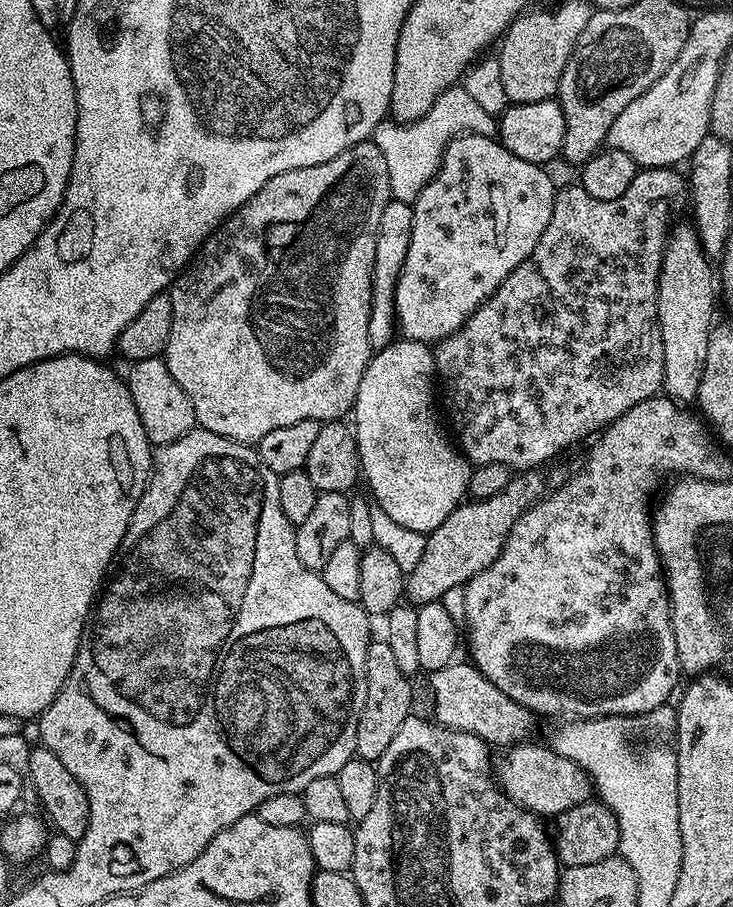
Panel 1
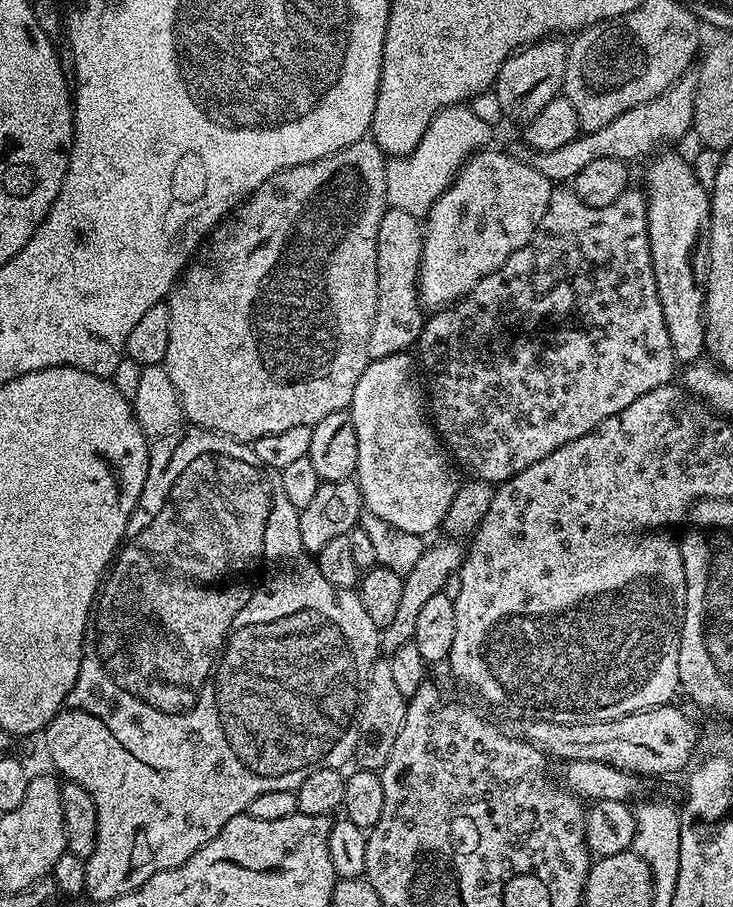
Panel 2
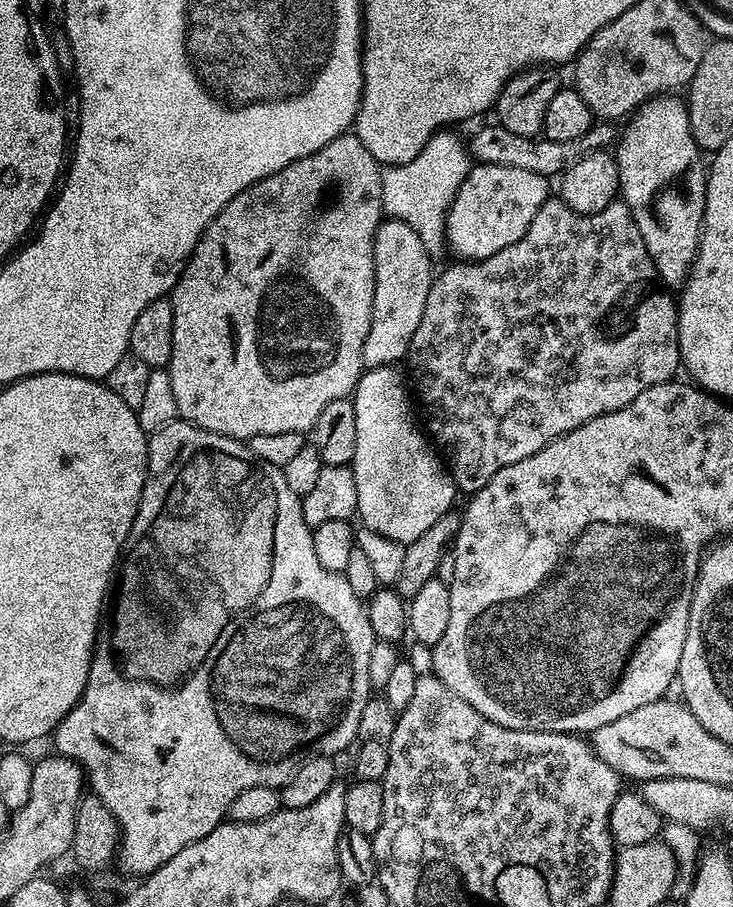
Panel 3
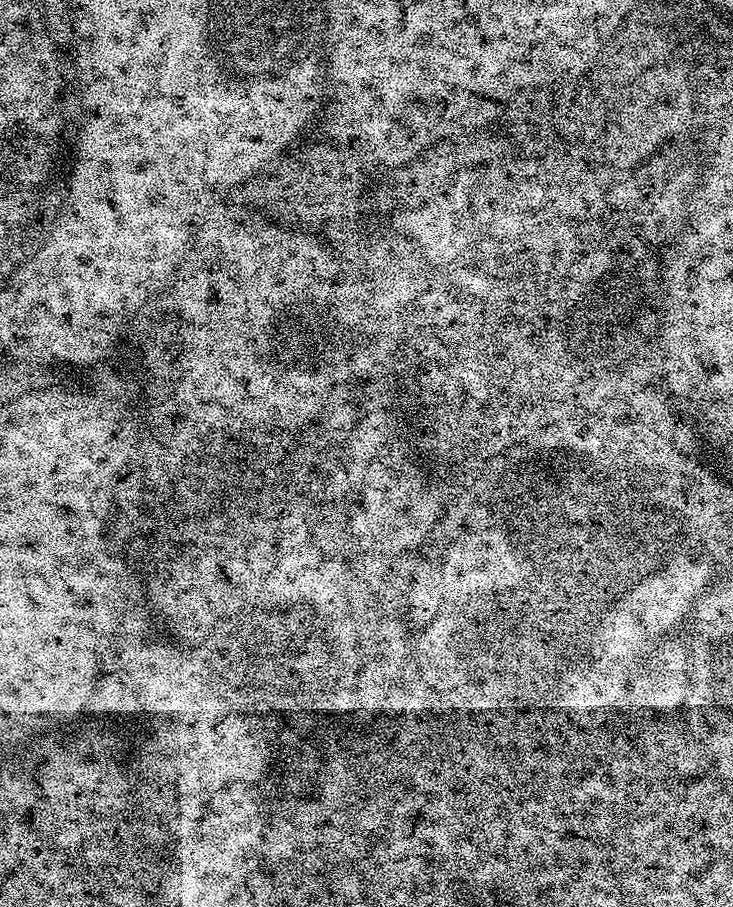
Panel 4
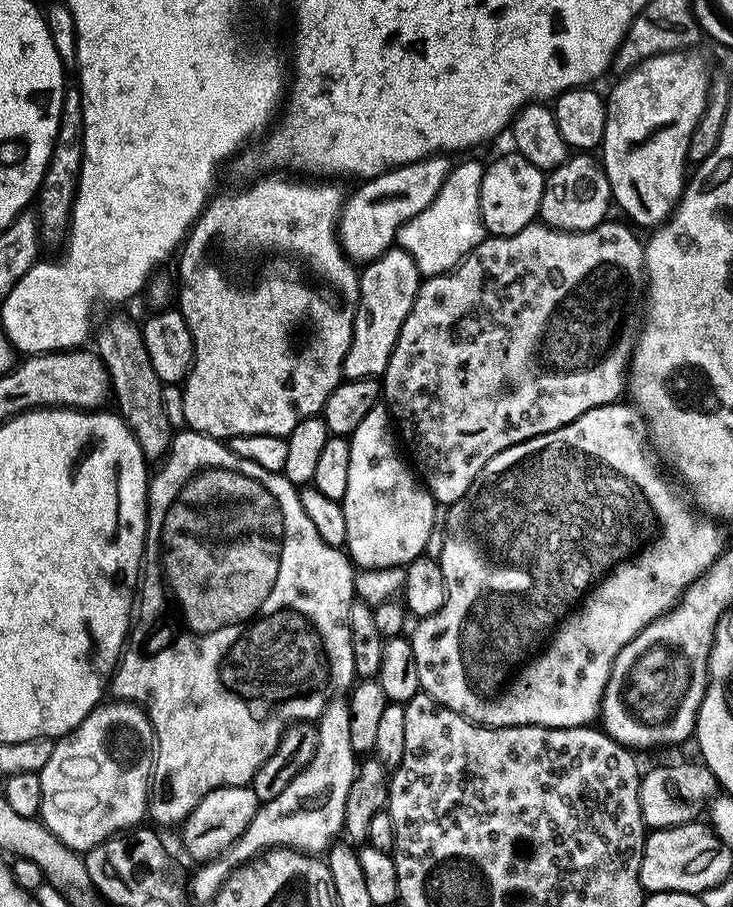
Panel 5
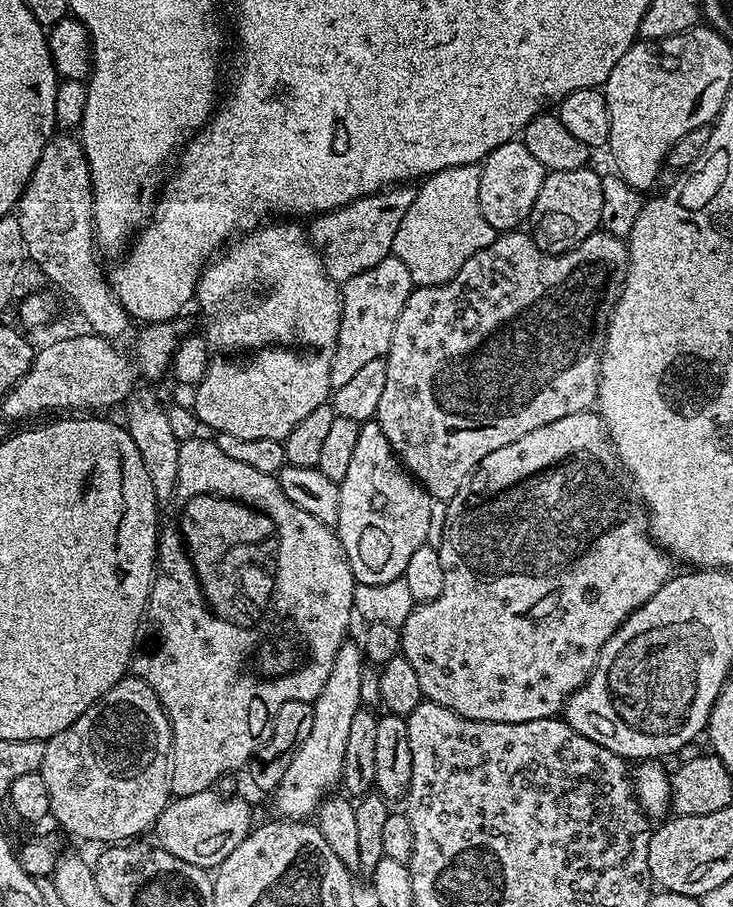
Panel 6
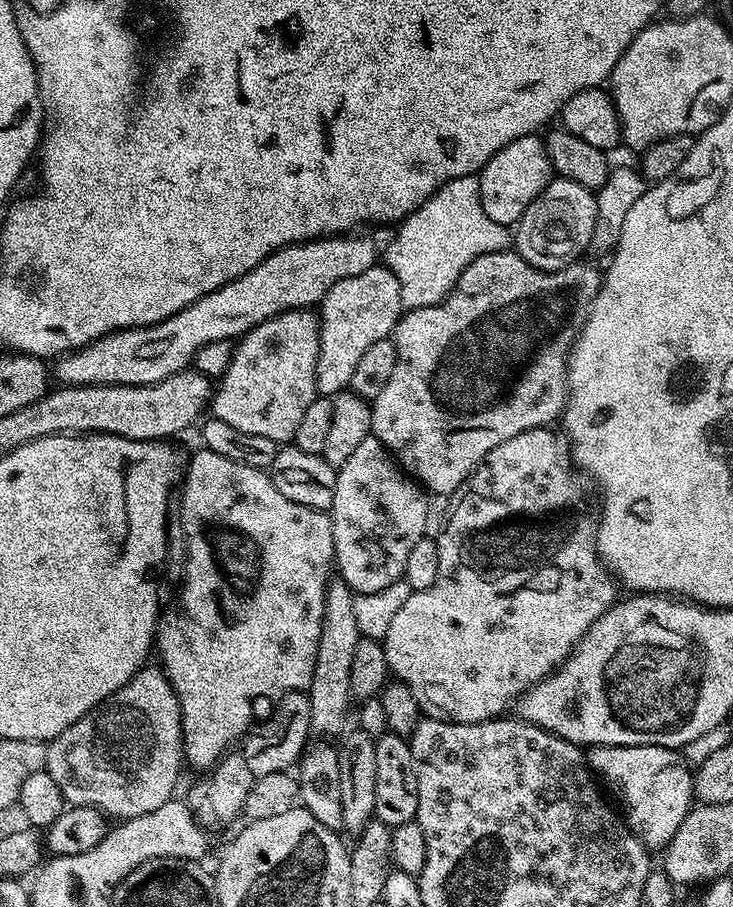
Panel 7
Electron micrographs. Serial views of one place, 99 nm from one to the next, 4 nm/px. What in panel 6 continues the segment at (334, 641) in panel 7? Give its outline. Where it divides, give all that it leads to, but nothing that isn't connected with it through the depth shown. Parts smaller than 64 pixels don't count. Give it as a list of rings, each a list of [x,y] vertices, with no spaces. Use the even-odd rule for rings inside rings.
[[[352,638],[345,639],[338,654],[334,654],[334,666],[330,666],[330,676],[326,678],[326,686],[322,686],[322,694],[318,694],[312,704],[314,726],[310,726],[306,742],[302,742],[299,750],[292,755],[286,774],[282,774],[282,782],[274,790],[277,817],[289,820],[311,817],[319,808],[321,800],[335,789],[332,787],[341,783],[342,758],[346,758],[350,722],[362,707],[360,695],[362,670],[365,666],[361,645],[357,641],[355,644]]]

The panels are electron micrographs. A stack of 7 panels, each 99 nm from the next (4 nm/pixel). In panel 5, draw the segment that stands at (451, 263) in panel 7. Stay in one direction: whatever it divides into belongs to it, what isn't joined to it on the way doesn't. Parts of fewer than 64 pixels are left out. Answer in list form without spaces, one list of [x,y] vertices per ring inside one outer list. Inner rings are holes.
[[[476,160],[457,163],[448,173],[446,182],[438,190],[434,202],[422,214],[414,214],[396,235],[396,244],[418,266],[421,277],[440,276],[450,272],[465,256],[469,256],[486,238],[482,214],[480,213],[480,191],[485,165]]]

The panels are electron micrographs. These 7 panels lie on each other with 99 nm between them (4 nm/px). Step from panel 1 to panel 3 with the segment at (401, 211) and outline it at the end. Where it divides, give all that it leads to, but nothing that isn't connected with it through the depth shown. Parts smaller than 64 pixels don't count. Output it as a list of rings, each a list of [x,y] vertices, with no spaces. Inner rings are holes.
[[[381,219],[374,234],[374,310],[370,334],[366,334],[362,350],[365,369],[390,368],[407,357],[414,330],[418,330],[418,322],[422,322],[422,310],[426,310],[426,298],[434,279],[432,264],[434,258],[411,226]]]

